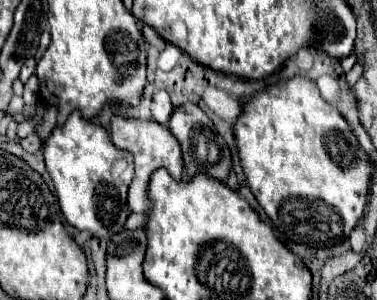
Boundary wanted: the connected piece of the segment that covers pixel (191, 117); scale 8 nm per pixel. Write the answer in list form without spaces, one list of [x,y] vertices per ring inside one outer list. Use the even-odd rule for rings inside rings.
[[[188,103],[188,105],[180,105],[174,109],[172,117],[170,117],[170,133],[178,139],[180,147],[182,147],[182,155],[184,155],[184,165],[186,169],[190,165],[194,167],[200,167],[196,171],[200,173],[206,173],[214,179],[220,179],[224,181],[228,171],[230,171],[230,151],[228,151],[228,145],[224,143],[224,139],[218,135],[214,123],[208,119],[208,115],[194,103]]]

